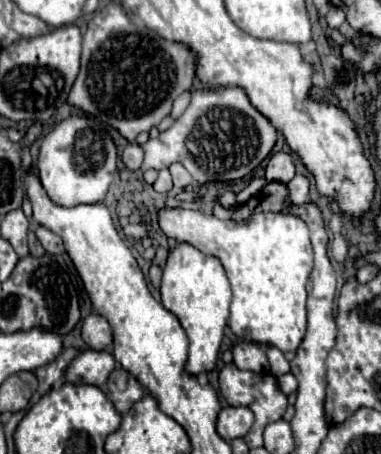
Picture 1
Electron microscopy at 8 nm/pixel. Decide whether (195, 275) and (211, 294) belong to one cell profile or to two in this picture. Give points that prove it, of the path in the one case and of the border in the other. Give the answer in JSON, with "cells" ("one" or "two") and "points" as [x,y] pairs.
{"cells":"one","points":[[204,284]]}

